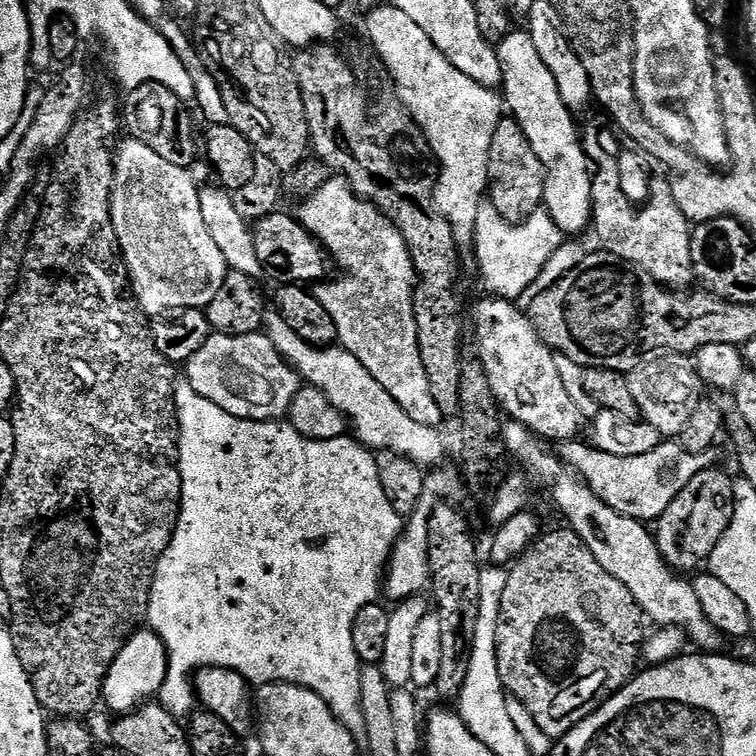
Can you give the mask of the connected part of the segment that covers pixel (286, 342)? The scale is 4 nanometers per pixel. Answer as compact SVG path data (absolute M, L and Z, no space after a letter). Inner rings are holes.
M272 310L267 313L265 335L268 335L274 348L282 354L285 361L290 364L301 379L313 388L318 388L326 394L331 404L343 412L350 421L355 439L364 447L380 451L394 451L406 455L423 468L439 467L446 456L446 444L437 428L422 426L414 418L406 414L402 406L390 397L385 387L364 366L344 348L329 346L318 348L304 339L298 338L279 312Z

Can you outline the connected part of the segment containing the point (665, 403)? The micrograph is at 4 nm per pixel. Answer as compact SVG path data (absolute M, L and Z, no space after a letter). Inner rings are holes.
M661 351L643 359L641 364L632 372L627 373L630 382L630 394L634 394L634 402L638 402L640 416L654 430L658 430L661 437L679 437L682 426L690 422L690 414L698 410L702 393L706 385L701 380L696 369L695 359L691 355Z

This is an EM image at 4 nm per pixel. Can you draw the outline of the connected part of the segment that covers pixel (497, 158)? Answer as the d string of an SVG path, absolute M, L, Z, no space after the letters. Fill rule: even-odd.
M501 118L494 139L490 141L490 162L488 163L487 199L511 224L520 224L536 212L541 211L544 202L544 167L534 154L534 146L522 134L522 126L511 118Z

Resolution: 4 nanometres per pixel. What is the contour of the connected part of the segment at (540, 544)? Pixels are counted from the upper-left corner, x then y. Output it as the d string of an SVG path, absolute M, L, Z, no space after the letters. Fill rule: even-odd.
M545 531L520 555L520 559L507 569L508 581L506 590L502 590L502 606L496 631L498 674L502 678L507 695L516 696L518 702L522 702L522 706L526 706L526 710L530 710L530 714L534 714L534 722L538 722L538 726L542 726L542 730L553 738L566 735L573 726L586 719L600 705L605 704L619 688L623 688L636 675L638 671L636 663L641 663L642 649L646 639L646 631L644 632L646 617L638 606L638 602L634 602L634 594L630 594L630 590L626 590L626 586L622 586L622 582L618 582L618 578L614 578L614 574L606 574L606 570L602 570L602 566L598 566L598 558L594 558L594 554L590 554L590 550L582 542L582 538L578 538L576 532L563 531Z

